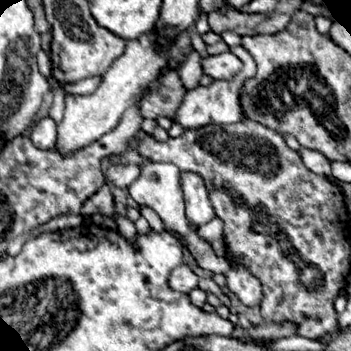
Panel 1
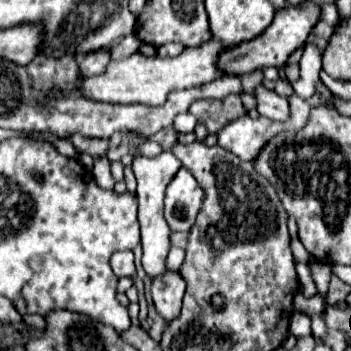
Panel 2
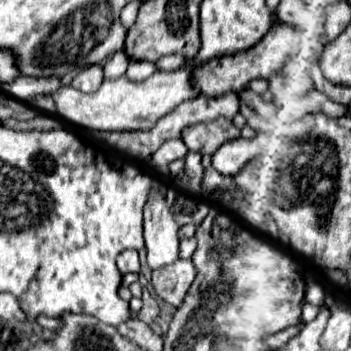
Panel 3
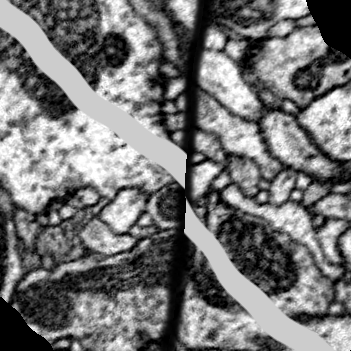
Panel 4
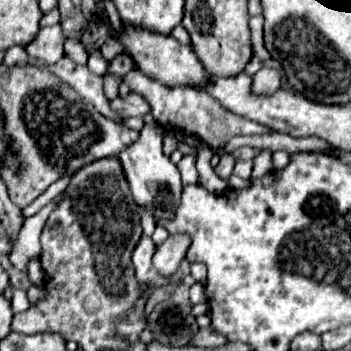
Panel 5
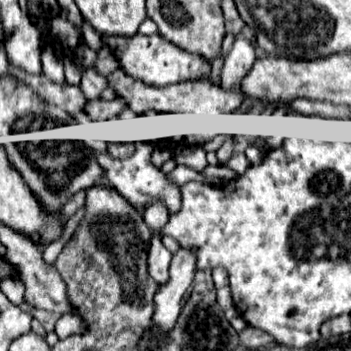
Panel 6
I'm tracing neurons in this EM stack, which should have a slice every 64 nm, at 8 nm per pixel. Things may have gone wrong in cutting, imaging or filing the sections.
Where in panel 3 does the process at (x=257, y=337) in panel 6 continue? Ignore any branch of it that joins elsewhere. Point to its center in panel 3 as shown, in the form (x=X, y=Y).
(x=140, y=332)

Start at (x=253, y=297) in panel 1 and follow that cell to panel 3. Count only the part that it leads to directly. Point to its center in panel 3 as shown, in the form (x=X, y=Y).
(x=170, y=283)

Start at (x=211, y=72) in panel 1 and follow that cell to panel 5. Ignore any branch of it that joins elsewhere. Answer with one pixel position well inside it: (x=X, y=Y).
(x=123, y=64)

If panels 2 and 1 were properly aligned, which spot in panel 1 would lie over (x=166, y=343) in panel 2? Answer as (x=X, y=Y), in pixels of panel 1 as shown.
(x=267, y=316)

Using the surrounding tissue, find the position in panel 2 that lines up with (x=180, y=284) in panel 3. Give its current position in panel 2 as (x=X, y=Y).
(x=175, y=289)

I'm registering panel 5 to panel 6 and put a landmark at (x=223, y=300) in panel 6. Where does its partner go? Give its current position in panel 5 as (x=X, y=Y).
(x=198, y=295)

